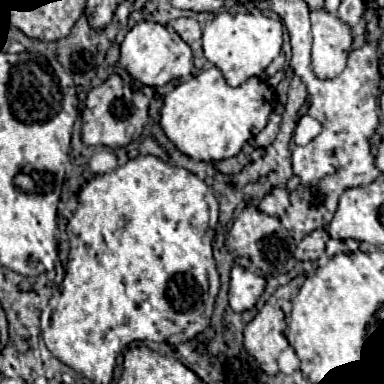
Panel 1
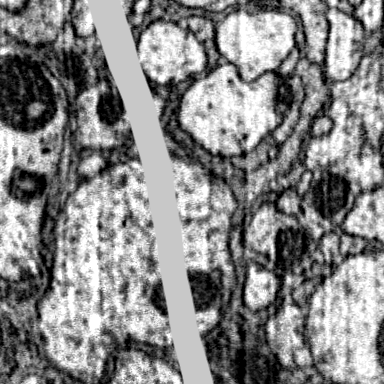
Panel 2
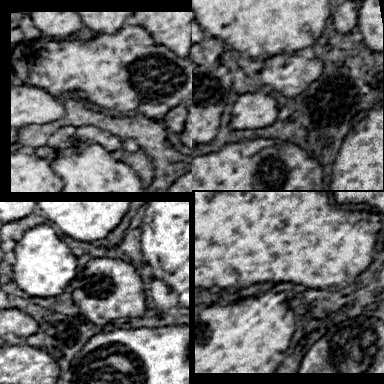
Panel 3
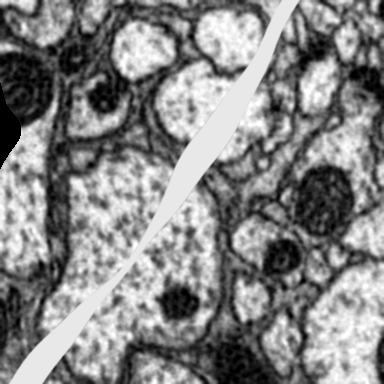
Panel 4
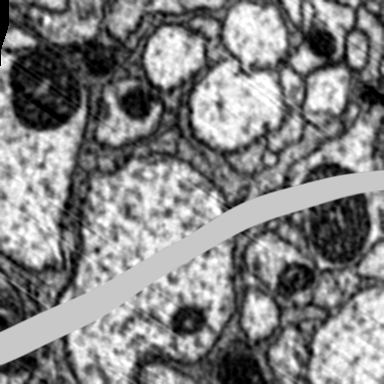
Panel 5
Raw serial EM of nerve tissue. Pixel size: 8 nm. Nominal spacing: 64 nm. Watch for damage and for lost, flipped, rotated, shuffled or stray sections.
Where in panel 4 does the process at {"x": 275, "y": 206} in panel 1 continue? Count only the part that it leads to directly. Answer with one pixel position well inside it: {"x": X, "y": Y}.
{"x": 274, "y": 211}

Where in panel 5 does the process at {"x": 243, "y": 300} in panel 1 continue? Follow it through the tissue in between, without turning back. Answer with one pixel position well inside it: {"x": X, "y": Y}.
{"x": 261, "y": 317}

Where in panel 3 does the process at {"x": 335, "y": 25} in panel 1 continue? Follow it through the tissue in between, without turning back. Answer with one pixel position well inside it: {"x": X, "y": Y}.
{"x": 18, "y": 106}

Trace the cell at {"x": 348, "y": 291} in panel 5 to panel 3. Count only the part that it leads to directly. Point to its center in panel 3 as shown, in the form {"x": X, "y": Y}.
{"x": 192, "y": 32}

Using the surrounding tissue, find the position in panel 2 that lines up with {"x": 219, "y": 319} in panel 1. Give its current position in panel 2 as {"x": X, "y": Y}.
{"x": 235, "y": 316}

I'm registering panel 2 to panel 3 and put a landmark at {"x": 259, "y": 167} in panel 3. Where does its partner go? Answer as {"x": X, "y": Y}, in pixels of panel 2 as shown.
{"x": 202, "y": 282}

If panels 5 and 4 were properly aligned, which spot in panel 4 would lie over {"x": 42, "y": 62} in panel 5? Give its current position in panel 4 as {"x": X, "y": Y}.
{"x": 17, "y": 68}

